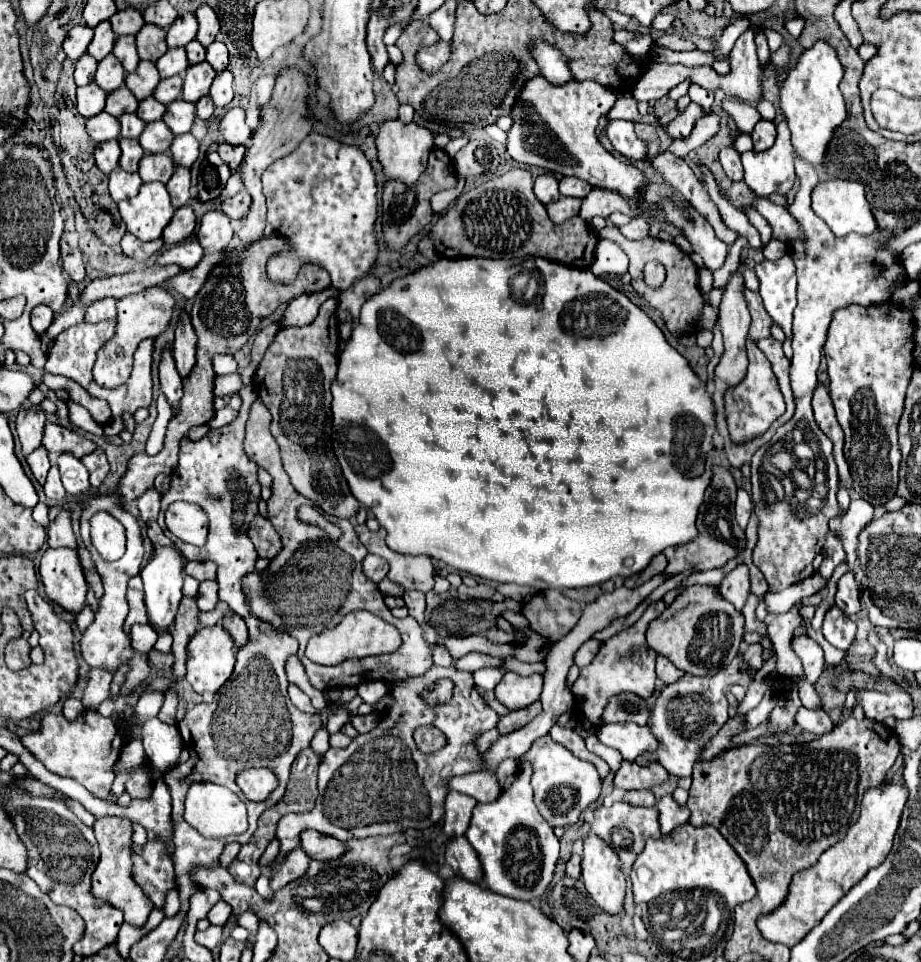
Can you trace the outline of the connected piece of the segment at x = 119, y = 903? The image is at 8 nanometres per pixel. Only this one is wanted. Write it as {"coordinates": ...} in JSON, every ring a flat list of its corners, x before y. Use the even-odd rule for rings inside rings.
{"coordinates":[[118,816,96,818,94,834,100,846,100,862,92,874,92,890,90,890,92,896,106,900,108,904,112,904,112,908,122,910,126,924,142,928,148,920,148,914,152,912,152,904,144,896,144,892,134,884,134,880,130,880,130,844,132,844,130,822]]}

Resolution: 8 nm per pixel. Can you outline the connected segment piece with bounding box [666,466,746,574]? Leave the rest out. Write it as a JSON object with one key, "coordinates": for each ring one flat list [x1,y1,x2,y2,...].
{"coordinates":[[714,466,712,482,704,494,704,502,702,502,698,518,696,518,698,538,674,548,674,554,668,560,668,568,666,568,668,574,678,574,686,568,698,568,698,570,722,568,730,558,734,558,744,548,746,536,744,536,744,530,734,520,734,512,732,512,734,502,736,502,736,482,734,482,732,474,722,466]]}

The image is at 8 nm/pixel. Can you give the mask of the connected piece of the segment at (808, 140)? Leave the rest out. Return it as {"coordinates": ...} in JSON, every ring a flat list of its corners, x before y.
{"coordinates":[[816,40,812,48,800,54,780,86,780,110,792,132,792,146,798,156,812,162,816,168,822,168,824,148,828,146,834,128,846,118,844,98,838,88,842,74,844,70,834,48,826,44,826,40]]}

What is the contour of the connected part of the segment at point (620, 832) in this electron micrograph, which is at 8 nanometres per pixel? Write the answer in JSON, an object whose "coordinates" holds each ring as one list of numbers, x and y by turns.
{"coordinates":[[624,800,614,802,612,806,600,806,594,810,594,824,592,832,598,834,610,848,620,856,622,868,630,870,640,852,644,850,644,844,648,838,660,838,660,822,658,822,658,810,656,808,644,808,644,806,634,806]]}

